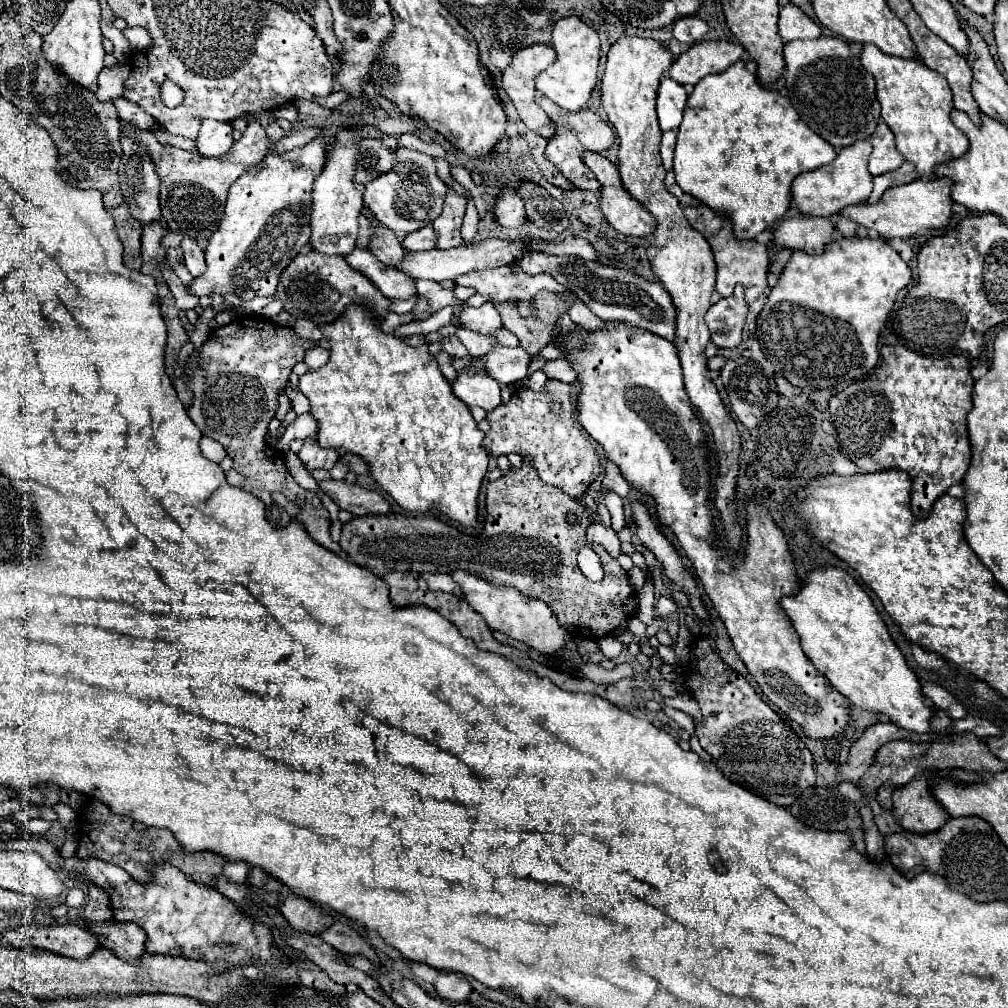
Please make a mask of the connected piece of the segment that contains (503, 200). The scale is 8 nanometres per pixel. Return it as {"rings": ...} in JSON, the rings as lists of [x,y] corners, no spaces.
{"rings":[[[503,186],[497,192],[497,198],[495,198],[491,210],[493,210],[495,222],[503,228],[519,228],[521,224],[527,222],[523,200],[511,186]]]}

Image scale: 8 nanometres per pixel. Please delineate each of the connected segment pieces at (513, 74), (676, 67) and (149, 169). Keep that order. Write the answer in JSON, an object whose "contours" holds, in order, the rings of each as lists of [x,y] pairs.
{"contours":[[[[533,44],[533,46],[527,46],[527,48],[521,48],[513,54],[513,60],[511,64],[503,70],[503,88],[507,92],[507,96],[511,98],[513,106],[517,108],[519,112],[519,118],[525,122],[525,126],[529,130],[533,130],[535,134],[543,136],[543,138],[549,138],[553,136],[553,122],[549,120],[549,116],[541,110],[541,106],[535,102],[535,84],[533,84],[533,78],[537,76],[537,72],[543,72],[551,62],[555,60],[555,52],[551,46],[547,44]]],[[[703,40],[683,52],[669,68],[679,84],[697,84],[707,74],[719,74],[743,56],[743,46],[727,40]]],[[[121,138],[121,162],[117,168],[121,194],[129,204],[131,216],[139,224],[161,220],[159,210],[159,180],[145,148],[137,148],[131,138]]]]}

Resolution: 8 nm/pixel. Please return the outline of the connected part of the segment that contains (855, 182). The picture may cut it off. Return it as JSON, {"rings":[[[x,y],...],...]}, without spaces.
{"rings":[[[857,140],[853,146],[843,148],[837,158],[831,164],[825,164],[821,168],[801,172],[793,180],[793,200],[797,208],[803,214],[813,214],[813,216],[823,216],[829,218],[843,210],[845,206],[865,202],[871,194],[873,188],[873,176],[867,170],[867,160],[871,156],[871,142],[869,140]]]}

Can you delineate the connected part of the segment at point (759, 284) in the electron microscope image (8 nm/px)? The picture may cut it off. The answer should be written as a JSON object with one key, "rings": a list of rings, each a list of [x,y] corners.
{"rings":[[[699,204],[697,208],[683,208],[683,214],[685,214],[691,228],[695,228],[697,232],[703,232],[705,240],[709,242],[709,246],[713,250],[715,264],[717,264],[717,286],[715,286],[715,290],[719,292],[719,296],[723,296],[723,298],[731,296],[733,288],[737,284],[741,284],[745,288],[745,300],[747,302],[757,300],[767,290],[767,266],[769,266],[767,248],[763,244],[757,244],[755,240],[737,240],[733,236],[731,222],[725,216],[715,214],[705,204]]]}

